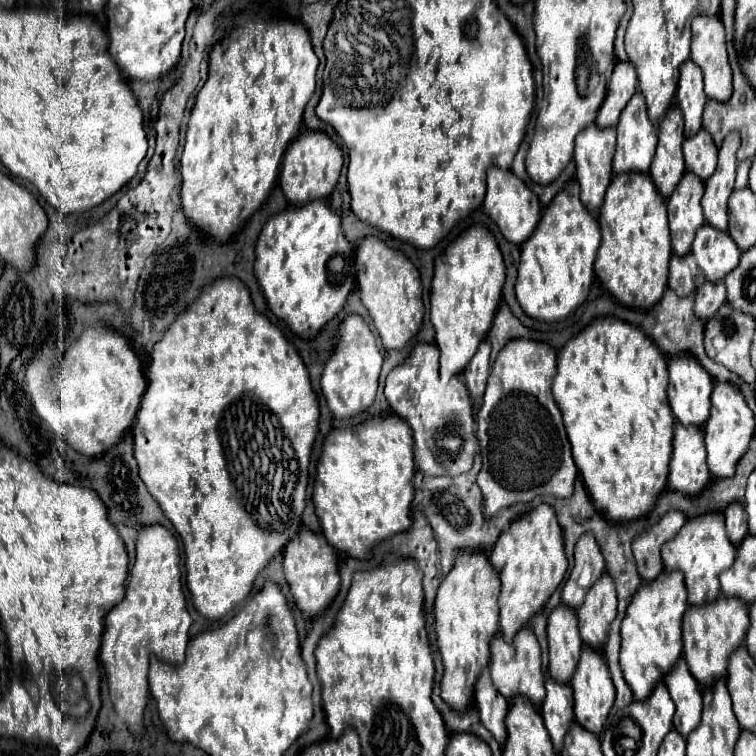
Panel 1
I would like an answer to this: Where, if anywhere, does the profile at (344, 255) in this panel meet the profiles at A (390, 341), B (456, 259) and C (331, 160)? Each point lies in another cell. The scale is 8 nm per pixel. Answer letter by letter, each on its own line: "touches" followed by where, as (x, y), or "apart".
A: touches (356, 267)
B: apart
C: touches (308, 202)

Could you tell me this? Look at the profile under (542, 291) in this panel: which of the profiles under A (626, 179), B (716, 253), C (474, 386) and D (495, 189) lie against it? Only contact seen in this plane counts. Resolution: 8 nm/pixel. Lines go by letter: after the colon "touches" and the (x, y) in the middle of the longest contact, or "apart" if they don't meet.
A: touches (598, 247)
B: apart
C: apart
D: touches (534, 229)

